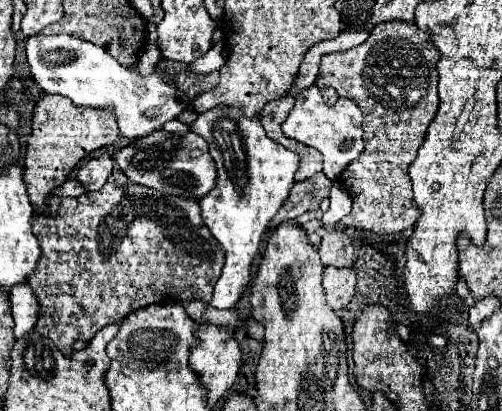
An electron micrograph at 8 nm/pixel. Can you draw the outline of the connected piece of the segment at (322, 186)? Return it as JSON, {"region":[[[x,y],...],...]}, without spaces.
{"region":[[[315,173],[313,177],[309,177],[307,181],[295,183],[291,187],[289,193],[289,201],[285,201],[281,205],[281,209],[277,211],[277,215],[271,219],[269,229],[275,229],[279,223],[283,223],[285,219],[295,219],[305,211],[317,211],[321,201],[325,197],[329,197],[333,181],[325,175],[325,173]]]}

